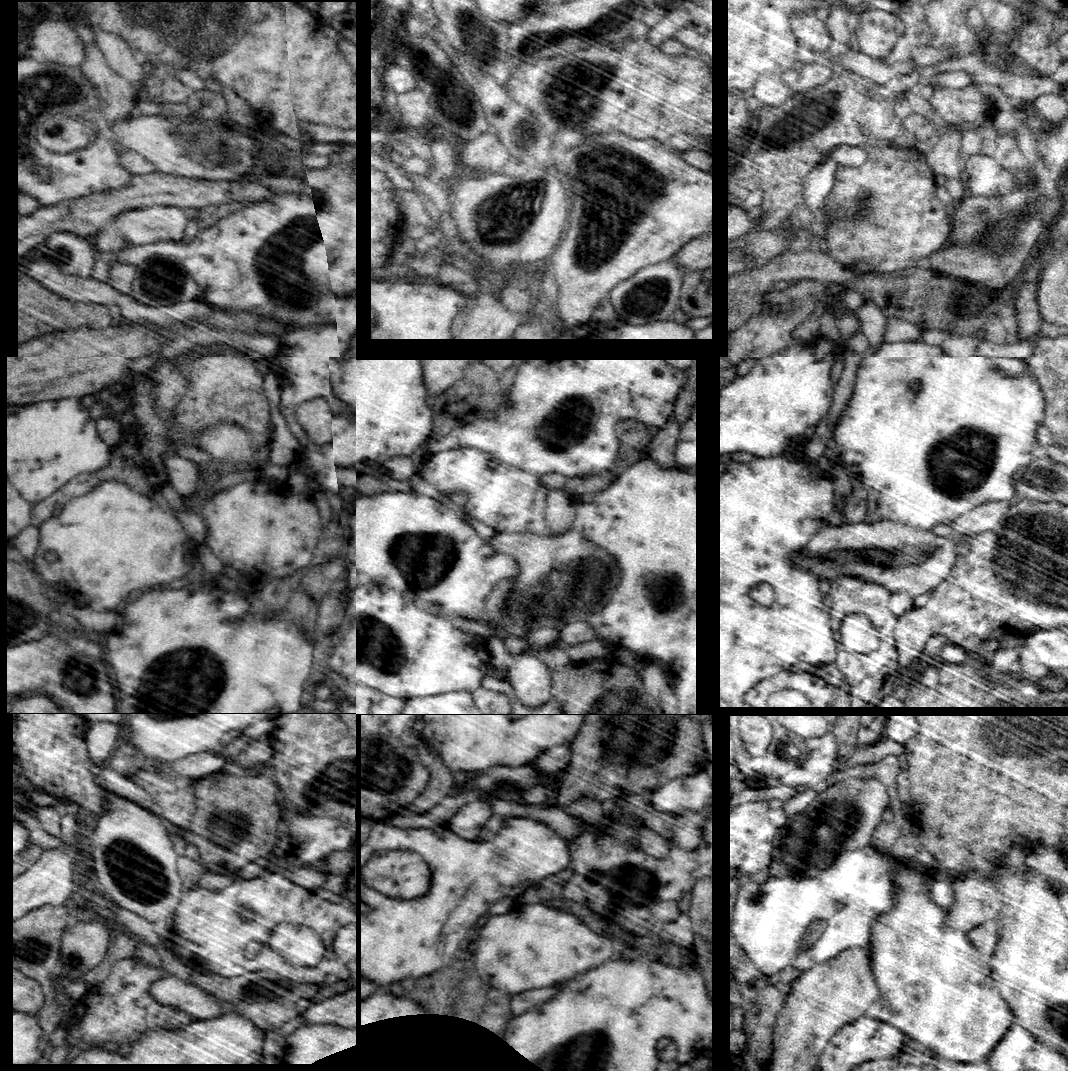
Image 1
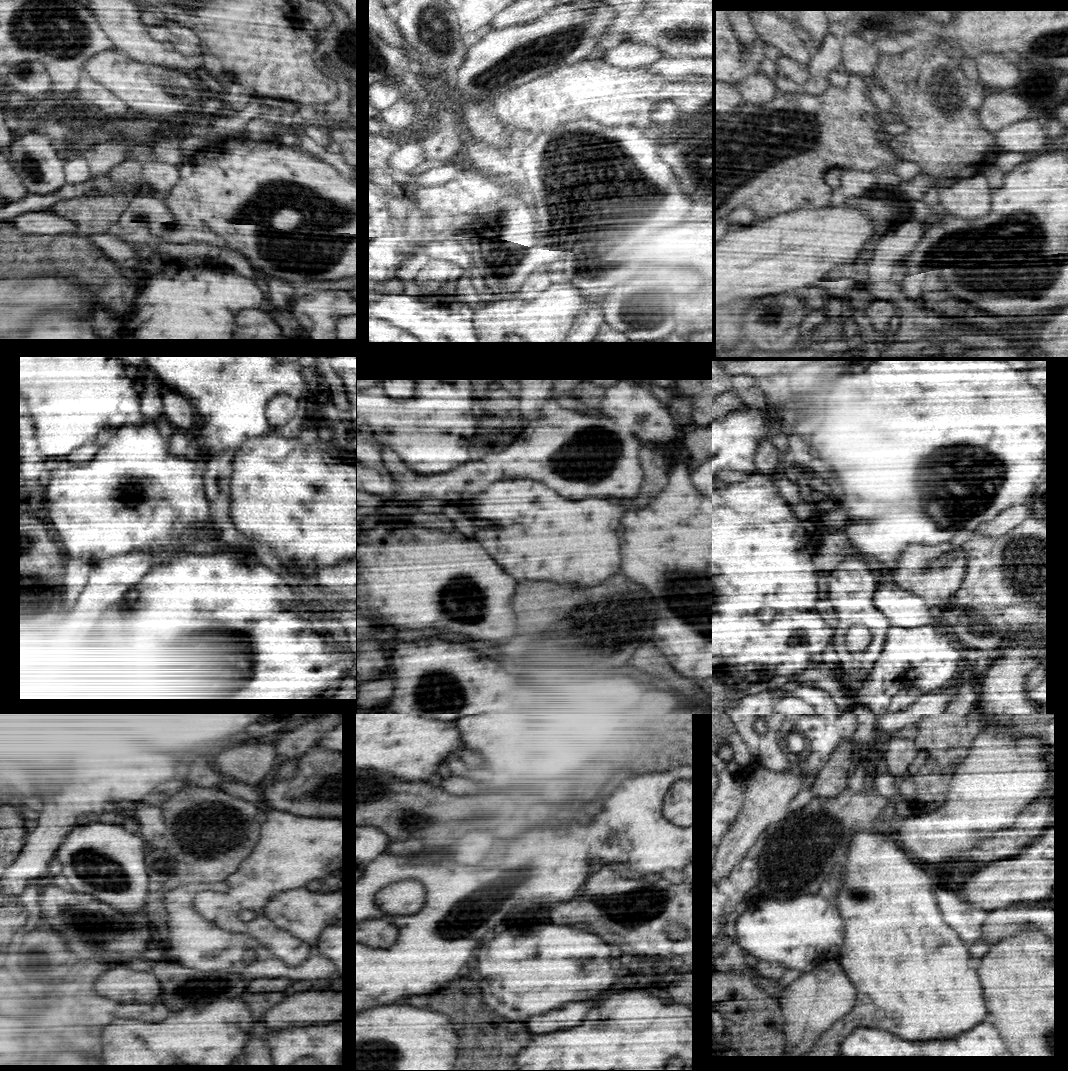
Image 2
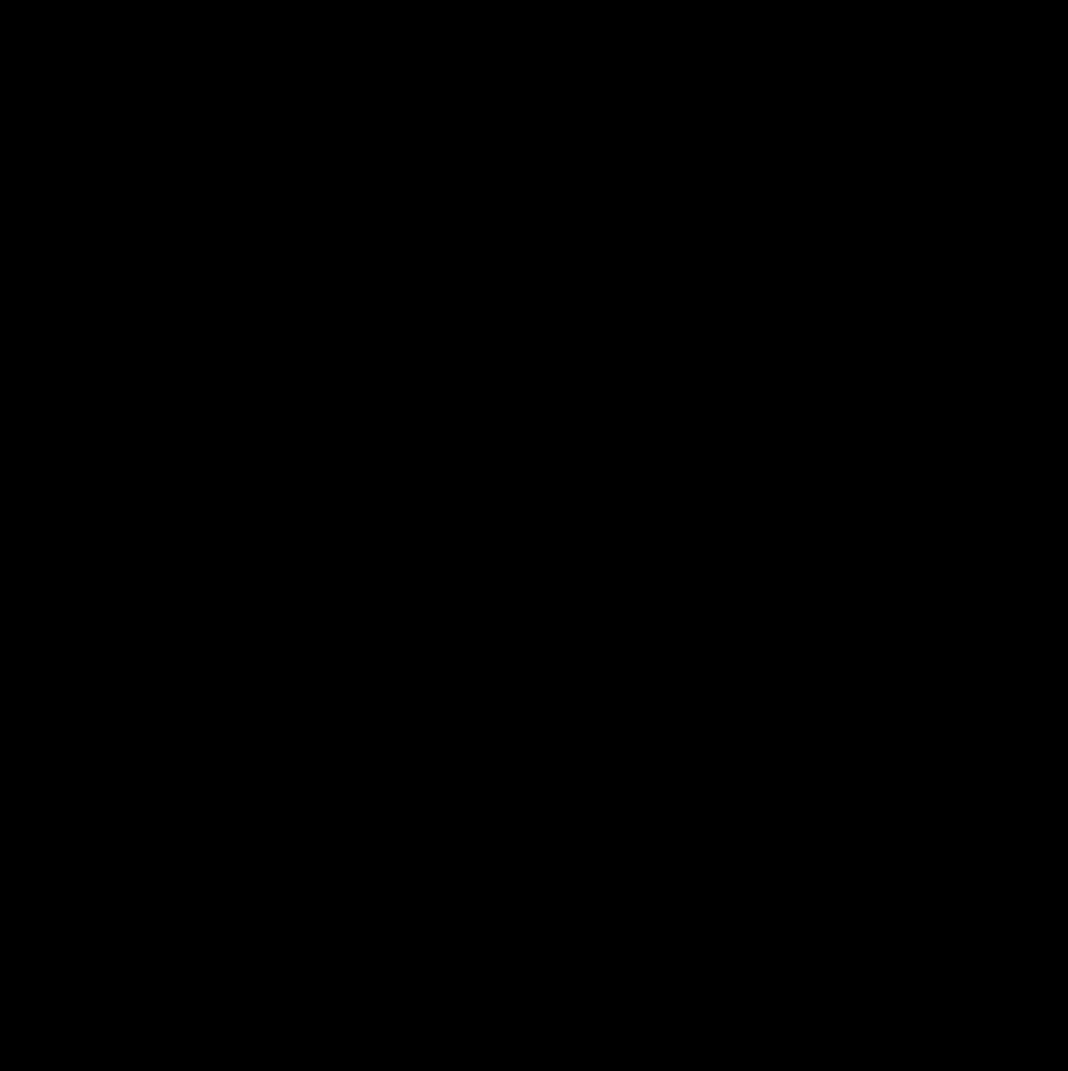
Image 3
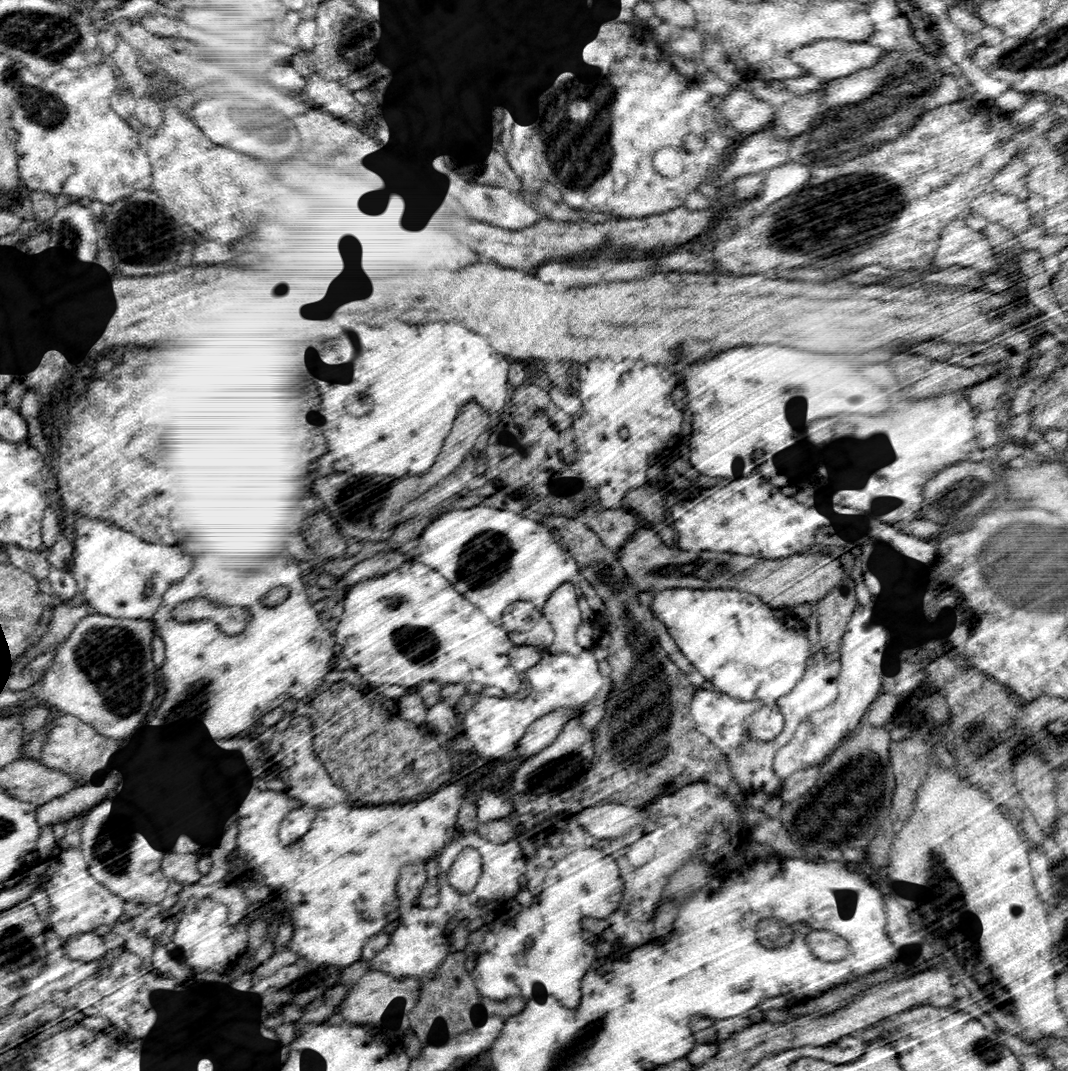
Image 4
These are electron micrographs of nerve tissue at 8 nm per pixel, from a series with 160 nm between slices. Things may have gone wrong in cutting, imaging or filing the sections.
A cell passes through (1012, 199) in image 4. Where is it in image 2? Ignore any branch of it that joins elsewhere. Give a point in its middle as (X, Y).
(970, 199)

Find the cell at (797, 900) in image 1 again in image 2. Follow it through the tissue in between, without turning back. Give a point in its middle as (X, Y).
(802, 934)

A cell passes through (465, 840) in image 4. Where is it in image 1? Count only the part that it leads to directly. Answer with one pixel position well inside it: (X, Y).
(399, 940)

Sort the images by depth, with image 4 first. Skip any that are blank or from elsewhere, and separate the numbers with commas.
4, 1, 2

